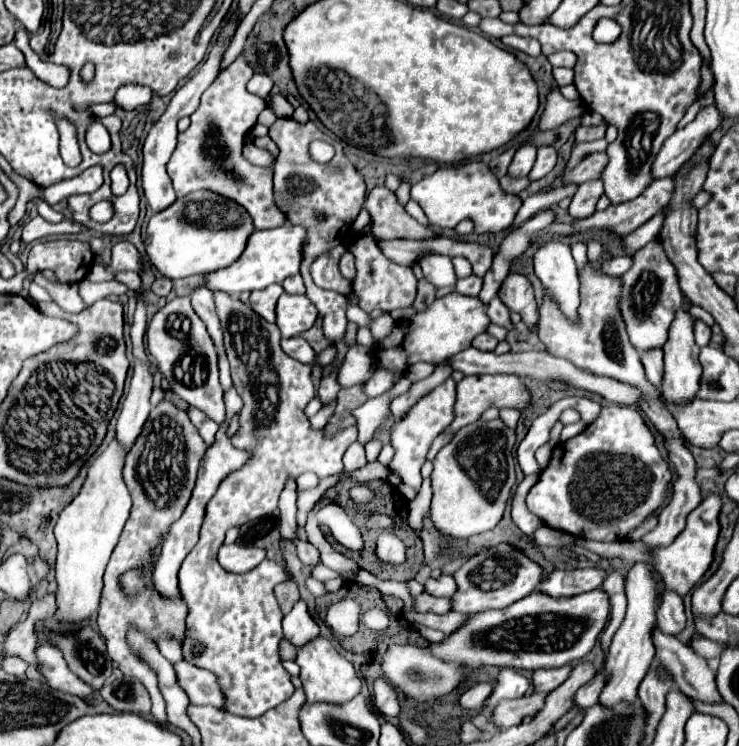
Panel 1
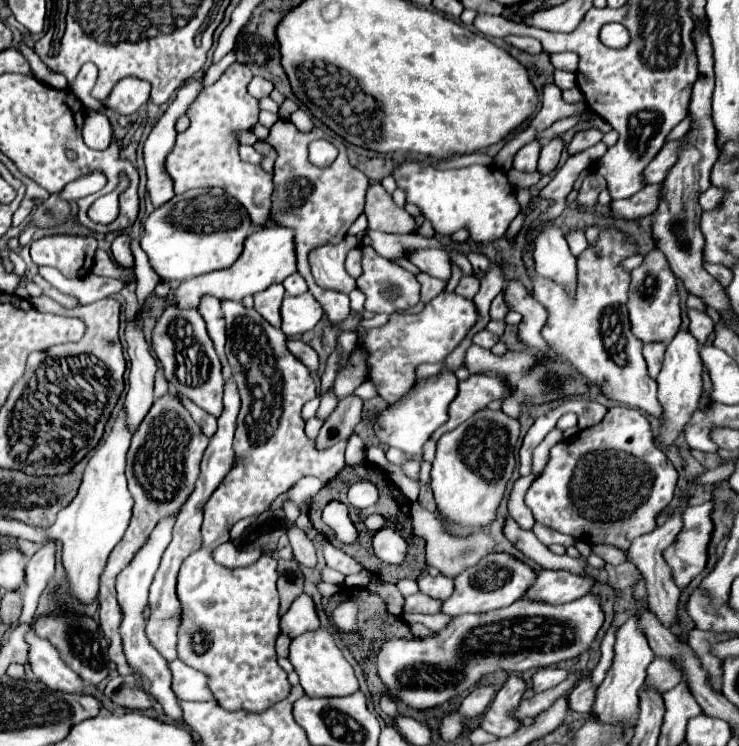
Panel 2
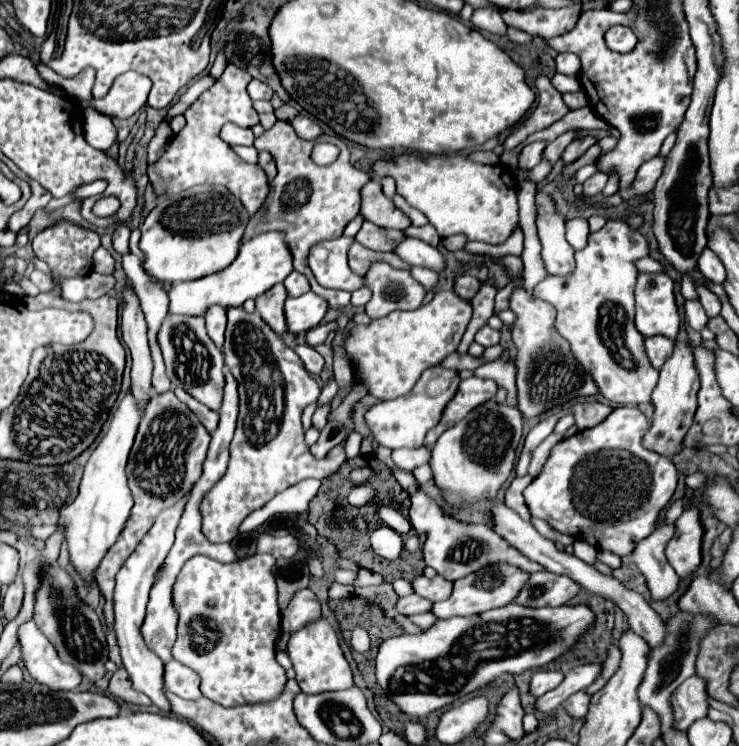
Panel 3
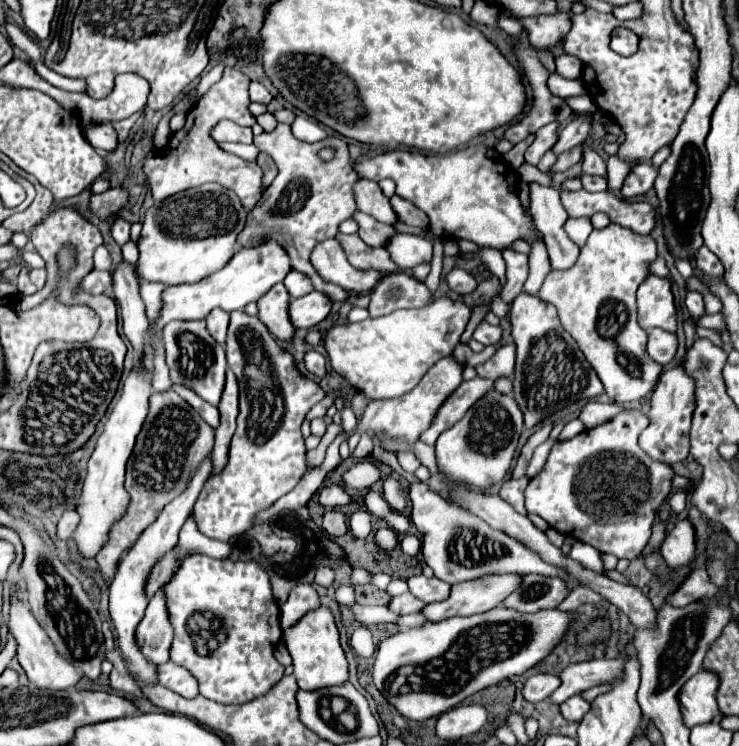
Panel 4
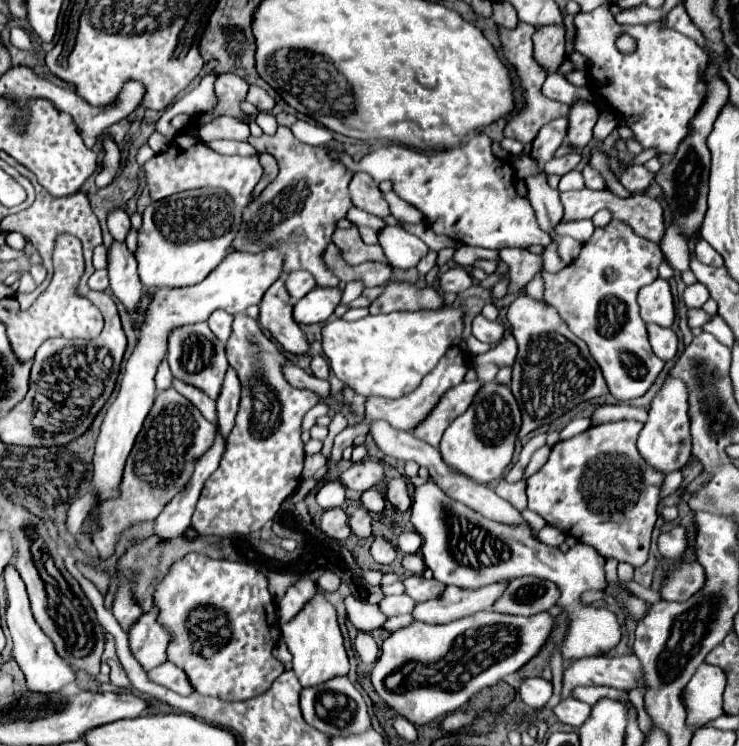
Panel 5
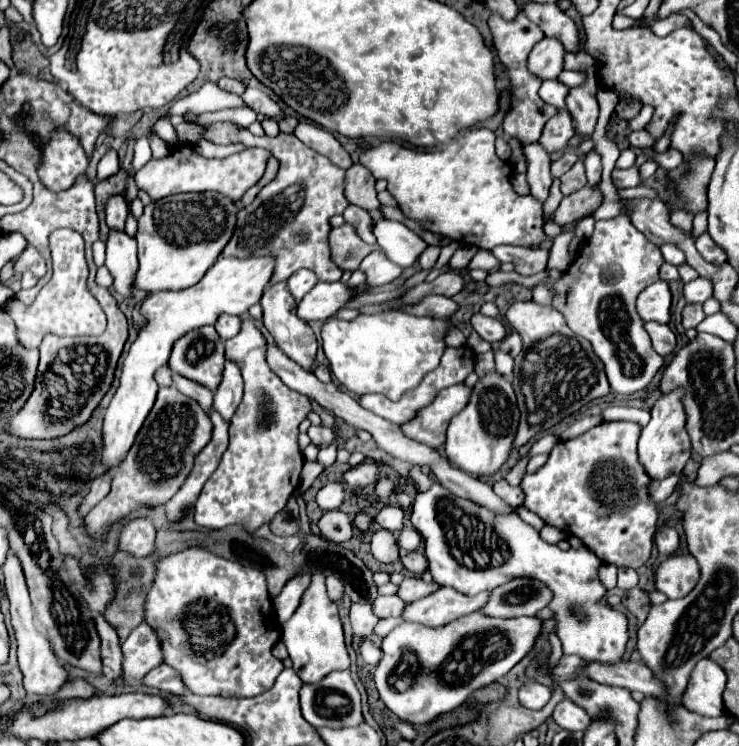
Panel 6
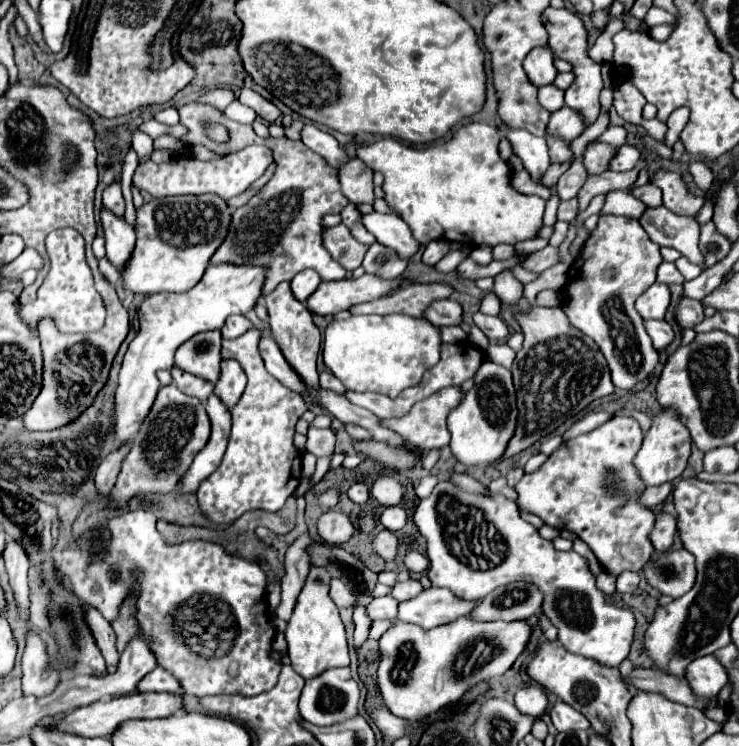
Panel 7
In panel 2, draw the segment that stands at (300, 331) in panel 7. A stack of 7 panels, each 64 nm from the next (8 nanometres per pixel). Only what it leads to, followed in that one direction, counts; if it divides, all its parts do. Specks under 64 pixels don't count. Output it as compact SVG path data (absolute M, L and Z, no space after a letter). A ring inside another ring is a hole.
M272 284L270 288L266 288L264 292L258 292L254 296L256 312L276 328L280 328L280 304L282 304L282 298L284 298L284 286L282 284Z

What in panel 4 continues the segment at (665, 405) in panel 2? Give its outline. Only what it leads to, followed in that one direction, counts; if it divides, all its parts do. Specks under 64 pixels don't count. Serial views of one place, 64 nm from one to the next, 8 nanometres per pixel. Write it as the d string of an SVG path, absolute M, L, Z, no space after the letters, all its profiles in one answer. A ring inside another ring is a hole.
M676 366L660 376L660 382L652 394L652 408L646 414L650 424L640 434L640 448L654 460L664 462L668 466L676 462L684 462L690 452L690 420L694 404L694 380L684 372L684 366Z

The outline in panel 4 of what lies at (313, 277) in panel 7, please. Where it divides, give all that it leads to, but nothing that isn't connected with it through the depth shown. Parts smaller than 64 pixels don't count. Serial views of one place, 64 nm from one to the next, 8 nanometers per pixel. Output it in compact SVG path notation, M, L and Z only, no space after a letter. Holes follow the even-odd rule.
M296 270L288 272L288 276L284 278L284 286L288 288L288 292L290 292L292 298L306 296L306 294L310 294L314 290L312 282L308 280L308 276L302 274L302 272L296 272Z

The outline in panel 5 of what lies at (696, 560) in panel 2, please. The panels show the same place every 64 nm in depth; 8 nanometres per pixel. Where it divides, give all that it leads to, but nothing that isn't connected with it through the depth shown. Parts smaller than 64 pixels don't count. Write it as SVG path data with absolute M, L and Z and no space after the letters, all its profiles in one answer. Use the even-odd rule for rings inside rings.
M674 526L670 532L660 534L658 550L668 560L680 560L686 550L686 530L682 526Z

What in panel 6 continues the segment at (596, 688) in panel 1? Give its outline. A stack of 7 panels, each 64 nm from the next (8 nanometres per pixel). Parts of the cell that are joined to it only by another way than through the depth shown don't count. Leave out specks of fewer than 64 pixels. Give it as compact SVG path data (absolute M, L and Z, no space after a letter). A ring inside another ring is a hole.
M566 698L562 702L558 702L558 706L552 712L552 718L564 730L584 730L584 728L588 728L588 722L590 722L590 716Z

